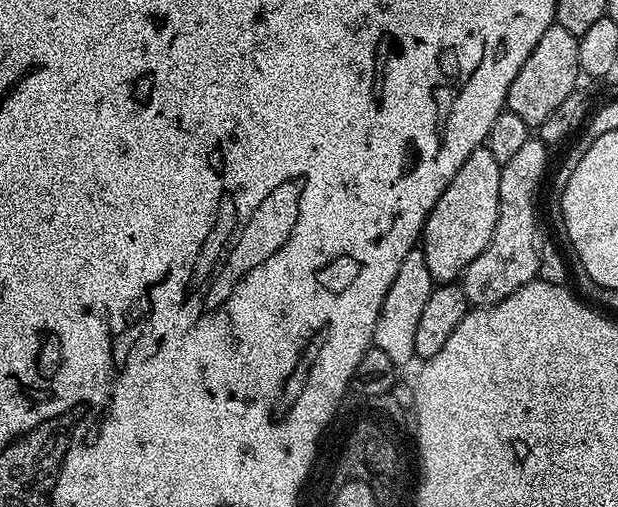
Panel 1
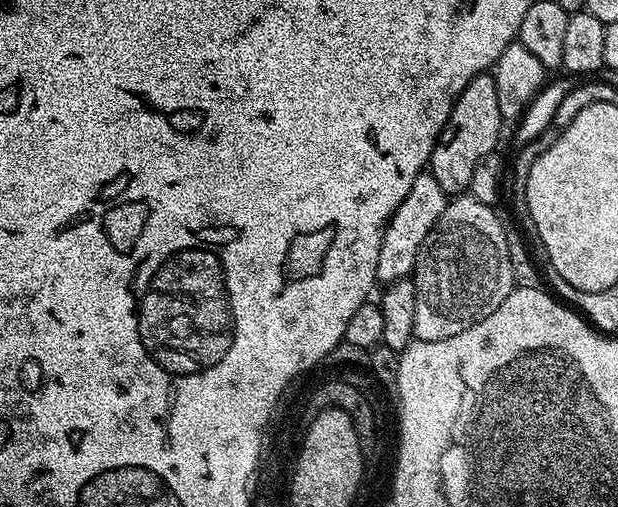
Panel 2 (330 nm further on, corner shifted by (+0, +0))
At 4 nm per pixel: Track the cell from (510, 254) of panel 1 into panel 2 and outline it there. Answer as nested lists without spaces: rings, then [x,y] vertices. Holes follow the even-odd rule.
[[[461,194],[449,199],[446,210],[442,210],[442,218],[430,230],[426,242],[418,250],[416,266],[412,269],[410,279],[416,291],[416,313],[414,314],[413,337],[426,342],[438,342],[446,338],[454,338],[454,334],[462,334],[462,330],[470,330],[482,318],[490,318],[502,302],[517,287],[514,270],[510,262],[510,250],[506,246],[506,234],[509,229],[500,221],[497,209],[490,204],[478,202],[470,194]]]

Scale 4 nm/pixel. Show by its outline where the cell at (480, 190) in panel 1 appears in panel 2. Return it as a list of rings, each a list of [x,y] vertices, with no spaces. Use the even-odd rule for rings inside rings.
[[[490,74],[475,76],[466,90],[456,97],[456,105],[450,110],[450,118],[432,151],[430,174],[449,198],[468,192],[470,178],[474,178],[474,166],[478,166],[486,154],[497,151],[500,127],[502,121],[494,78]]]

